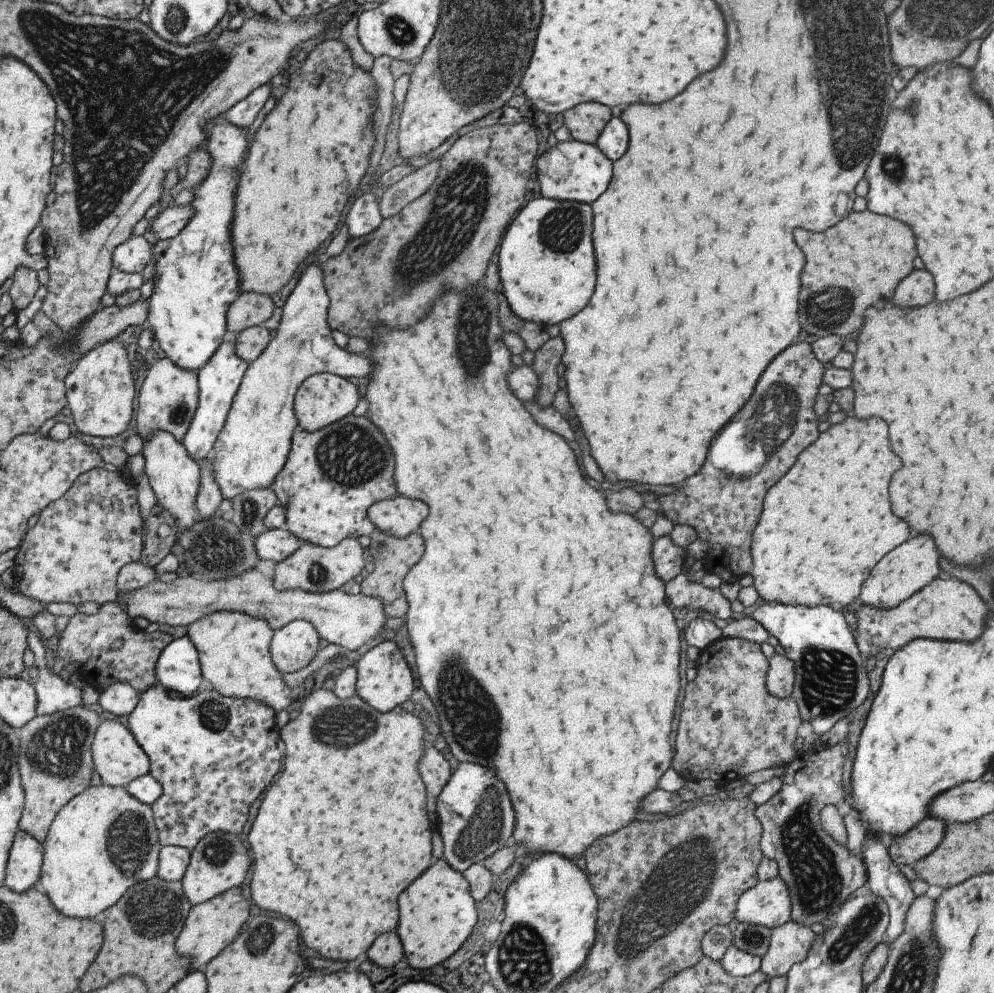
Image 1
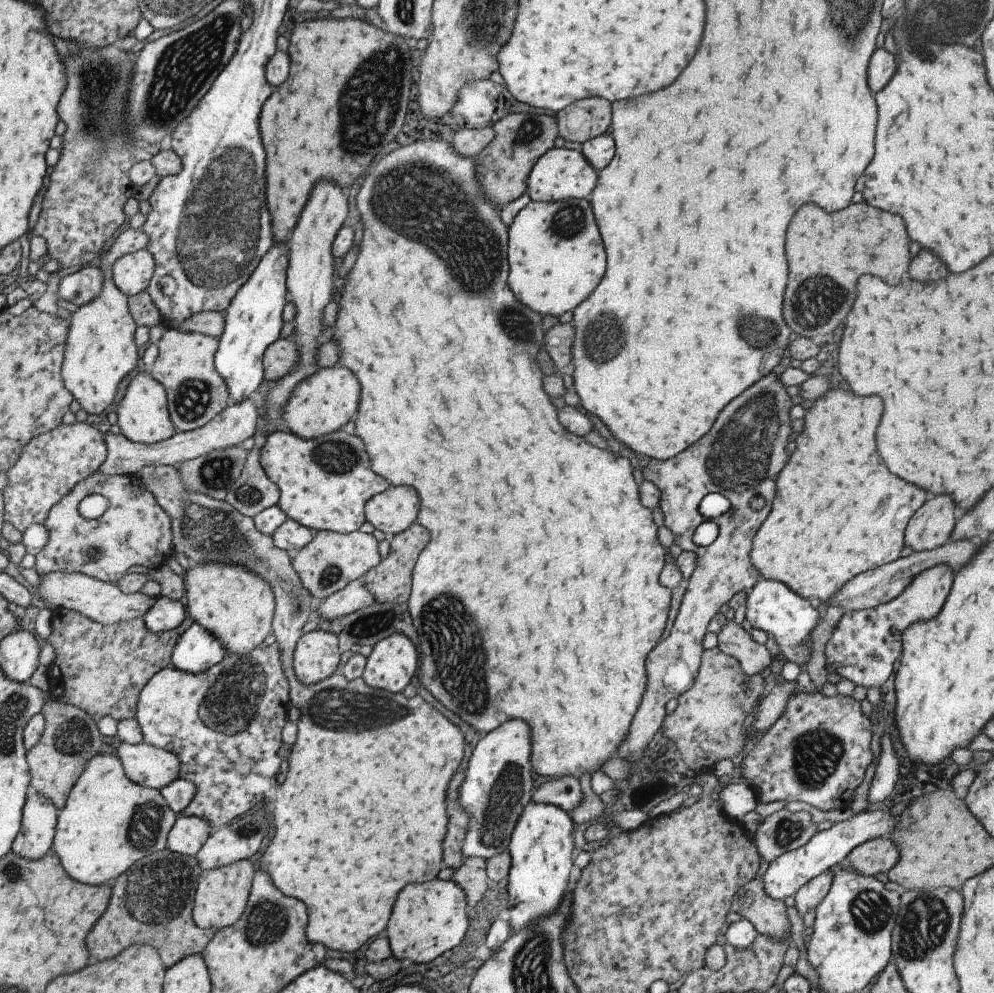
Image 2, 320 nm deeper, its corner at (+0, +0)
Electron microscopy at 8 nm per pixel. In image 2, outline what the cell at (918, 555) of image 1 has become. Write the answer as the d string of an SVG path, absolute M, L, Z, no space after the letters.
M949 494L933 496L911 516L905 526L903 542L914 552L929 551L946 543L957 518Z

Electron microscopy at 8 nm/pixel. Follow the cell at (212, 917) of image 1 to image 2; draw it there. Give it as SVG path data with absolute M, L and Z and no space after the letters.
M241 860L215 870L201 871L194 893L192 920L197 928L216 930L235 924L245 910L254 870L250 860Z

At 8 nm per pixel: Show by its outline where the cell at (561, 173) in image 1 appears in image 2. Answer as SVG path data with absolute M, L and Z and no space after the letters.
M551 147L544 152L534 163L526 180L526 192L531 201L553 202L563 199L586 199L593 190L597 180L595 170L577 151L565 147Z

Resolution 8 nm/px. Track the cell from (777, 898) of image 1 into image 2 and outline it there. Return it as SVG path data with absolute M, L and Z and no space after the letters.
M876 810L858 813L847 820L843 820L843 822L832 824L830 828L817 831L800 848L785 851L775 860L769 862L767 870L762 875L763 892L773 900L783 901L787 897L793 897L803 884L810 882L821 872L831 869L831 866L839 864L859 844L877 837L888 837L895 830L897 822L899 822L899 814L893 816L889 810L887 812Z

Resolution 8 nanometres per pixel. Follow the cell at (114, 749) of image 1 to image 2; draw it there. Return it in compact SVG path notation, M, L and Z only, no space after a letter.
M119 742L114 755L121 762L125 778L137 785L159 791L178 778L177 756L161 748L144 743Z

